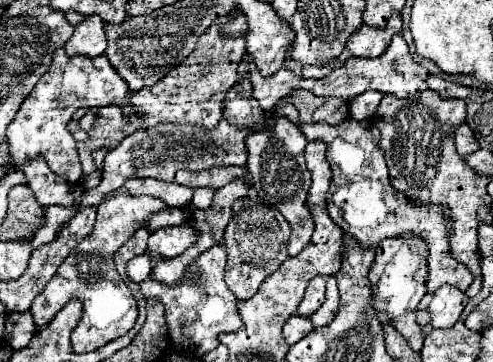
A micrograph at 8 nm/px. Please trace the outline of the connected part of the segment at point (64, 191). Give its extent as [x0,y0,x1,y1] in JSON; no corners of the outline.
[16,156,72,206]

